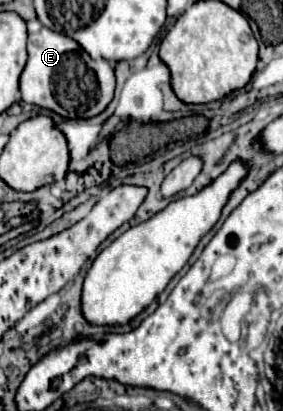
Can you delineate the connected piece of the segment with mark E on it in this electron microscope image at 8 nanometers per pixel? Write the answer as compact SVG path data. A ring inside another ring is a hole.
M30 21L27 22L28 26L28 41L27 41L27 65L21 73L19 79L19 89L21 89L21 97L25 103L37 105L41 109L49 109L65 119L91 119L99 113L103 113L107 109L107 105L113 99L113 91L115 91L115 69L105 61L105 59L91 59L85 49L77 43L71 41L71 37L63 35L63 33L55 33L47 27L39 26L39 33L31 35L30 37Z

